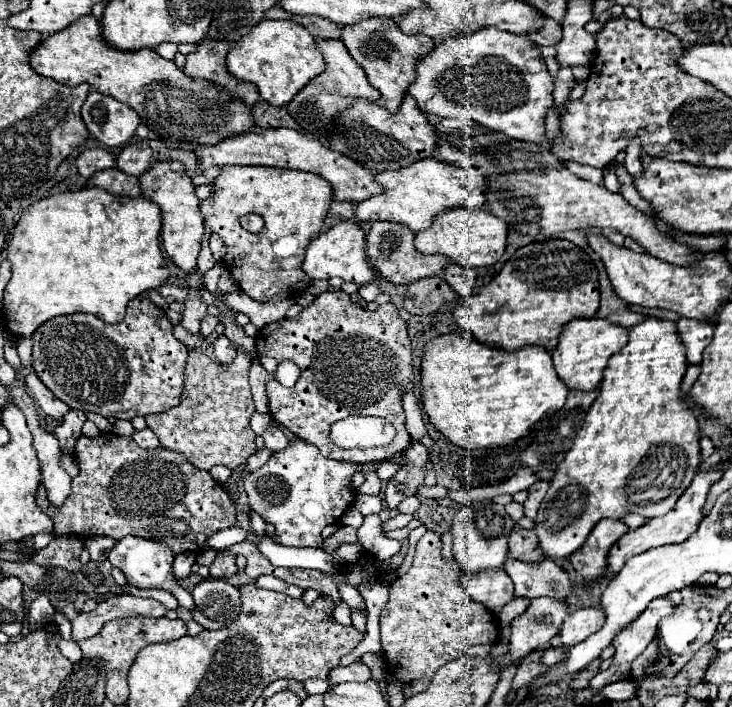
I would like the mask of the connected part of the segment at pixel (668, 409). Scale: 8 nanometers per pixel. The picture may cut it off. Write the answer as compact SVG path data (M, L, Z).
M647 318L629 332L629 342L615 356L599 388L599 396L591 404L581 430L575 436L573 448L565 454L563 462L555 470L549 490L535 516L535 532L539 538L539 550L551 558L569 558L579 550L593 526L601 518L623 520L635 512L645 518L667 514L679 496L687 490L695 476L695 468L701 462L699 452L699 424L695 412L679 398L679 384L687 370L687 358L683 356L683 344L675 336L673 322L661 322Z

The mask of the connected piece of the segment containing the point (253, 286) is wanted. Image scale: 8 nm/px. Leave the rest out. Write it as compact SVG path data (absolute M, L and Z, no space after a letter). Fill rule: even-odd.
M223 166L219 176L213 182L211 196L201 202L201 212L207 226L221 236L225 242L227 254L223 258L225 268L237 280L239 288L251 296L253 300L267 302L275 294L301 294L309 286L307 274L301 270L301 262L305 256L305 248L323 228L323 220L329 212L333 200L331 186L317 174L301 172L301 170L281 170L281 168L265 168L265 166ZM255 212L265 218L265 226L259 234L251 234L241 226L241 216Z

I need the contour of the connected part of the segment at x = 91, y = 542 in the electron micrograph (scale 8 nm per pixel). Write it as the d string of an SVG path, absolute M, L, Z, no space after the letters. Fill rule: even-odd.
M99 536L87 538L87 550L91 554L91 560L95 560L95 562L107 560L113 546L115 546L115 542L111 538L105 538L105 536L103 538L99 538Z

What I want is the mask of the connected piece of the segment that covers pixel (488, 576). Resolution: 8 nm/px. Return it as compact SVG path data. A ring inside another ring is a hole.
M495 570L481 572L479 576L461 574L461 582L463 582L465 590L493 614L499 614L503 610L503 606L515 598L511 578L507 576L505 570L503 572L495 572Z

